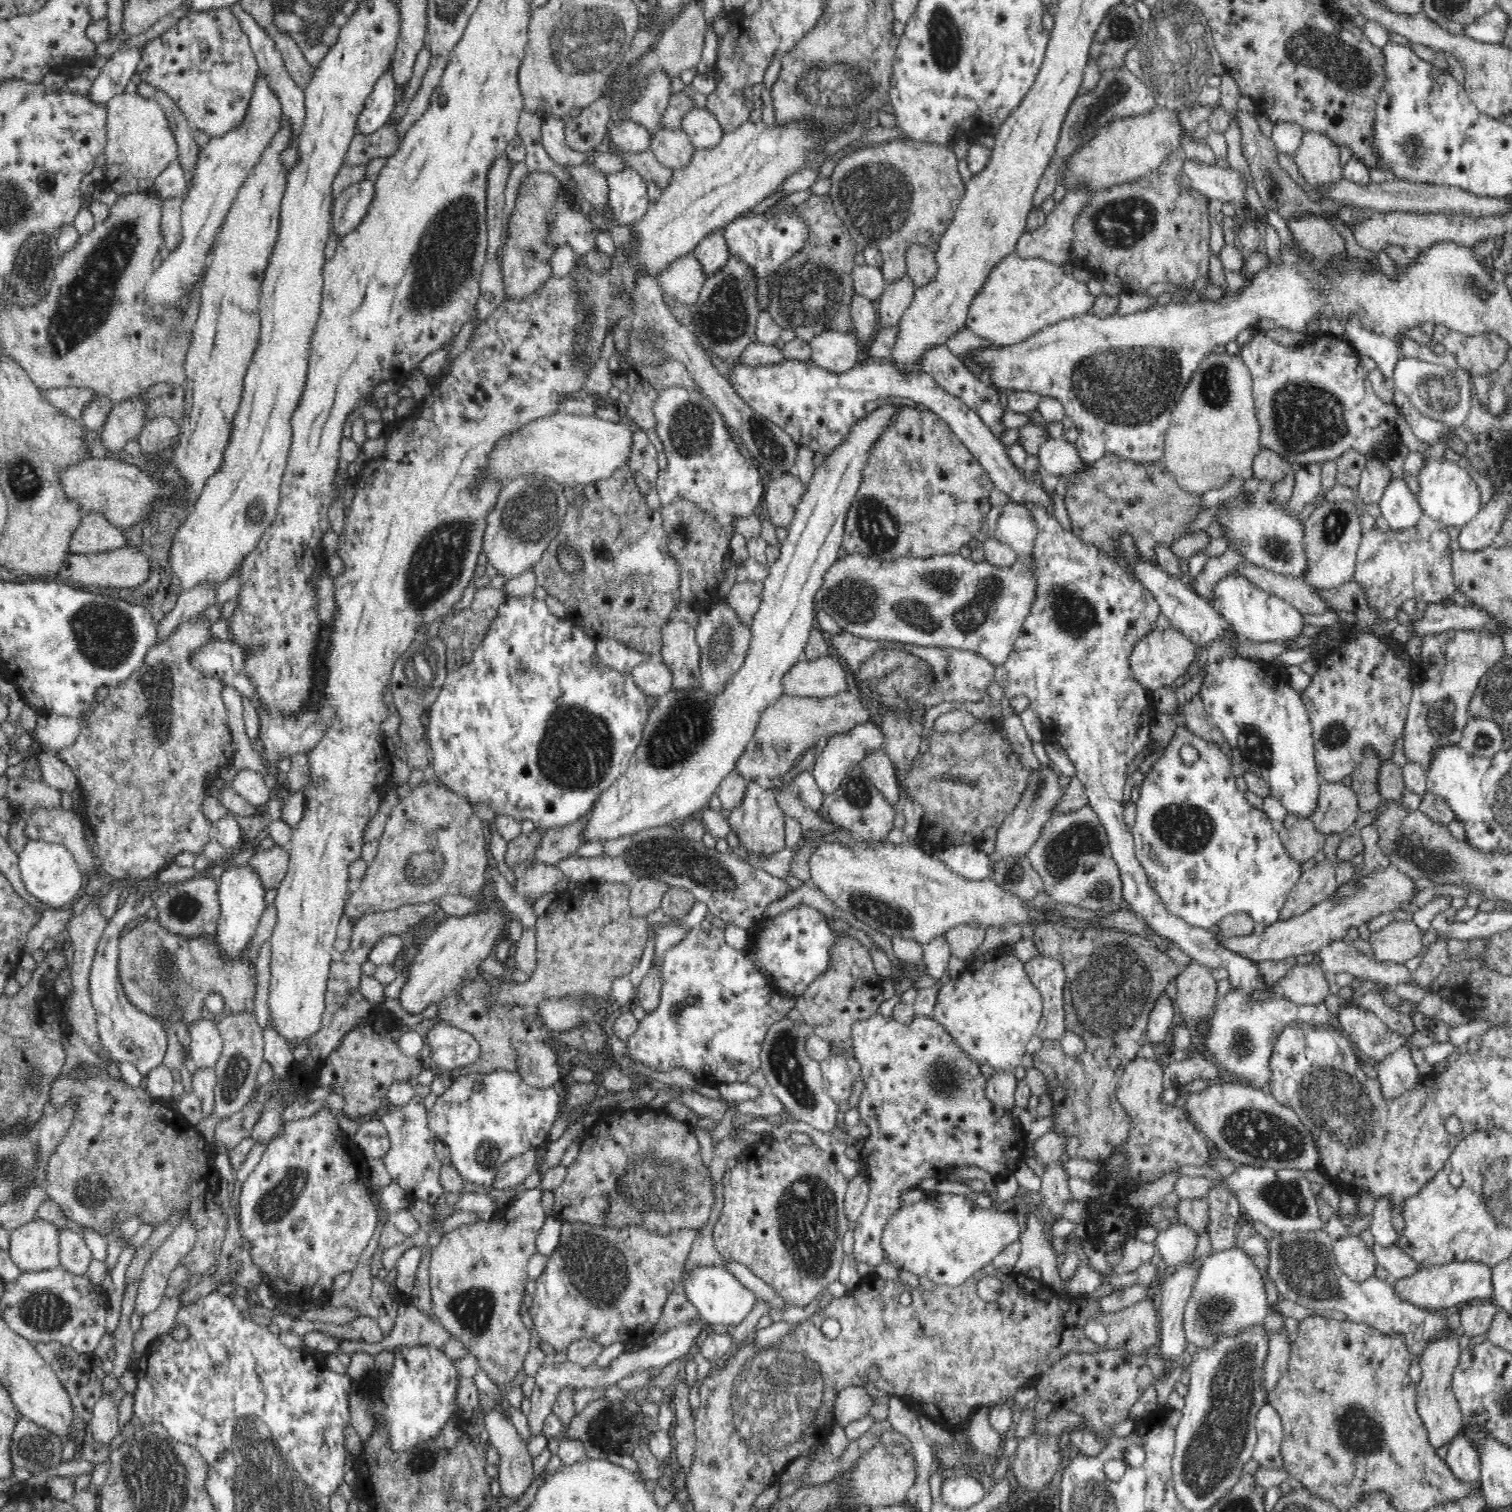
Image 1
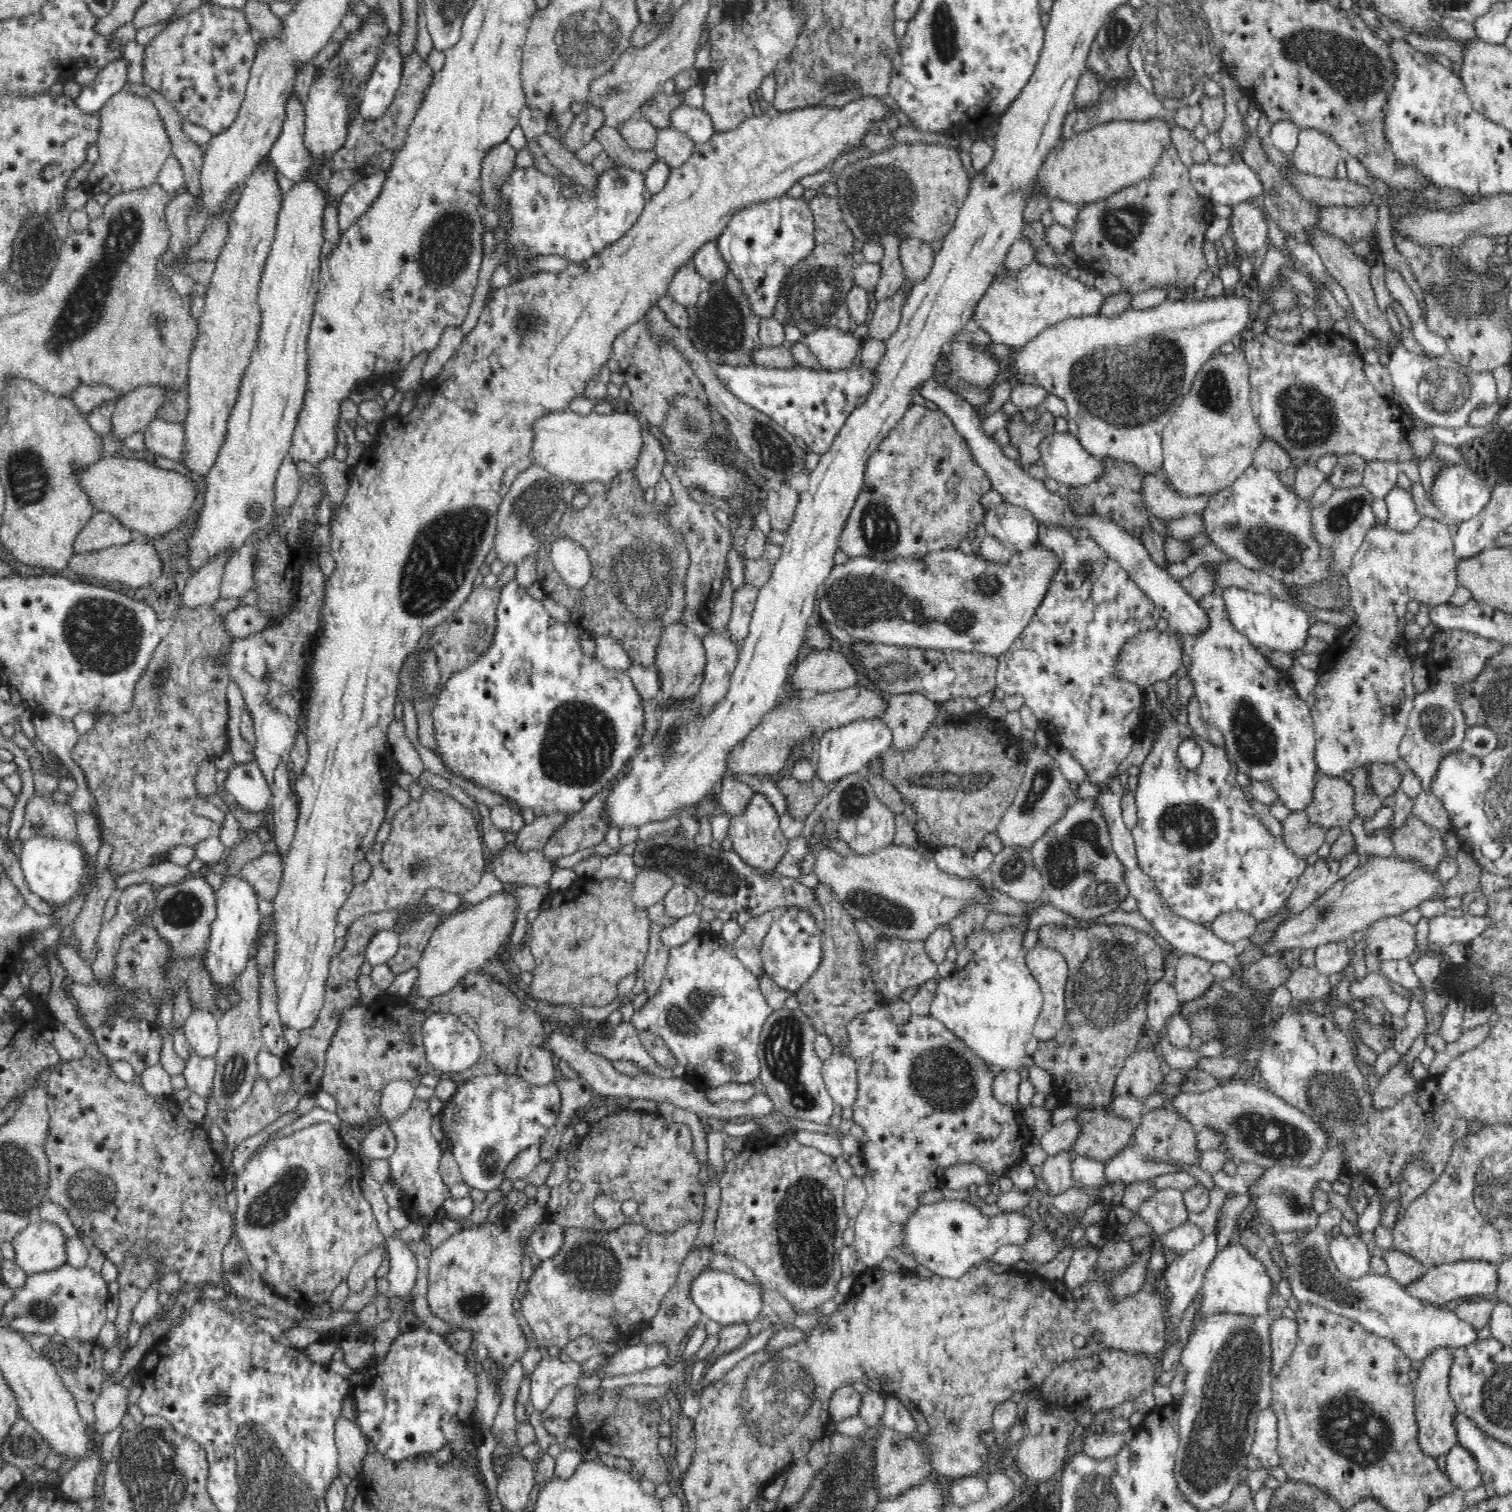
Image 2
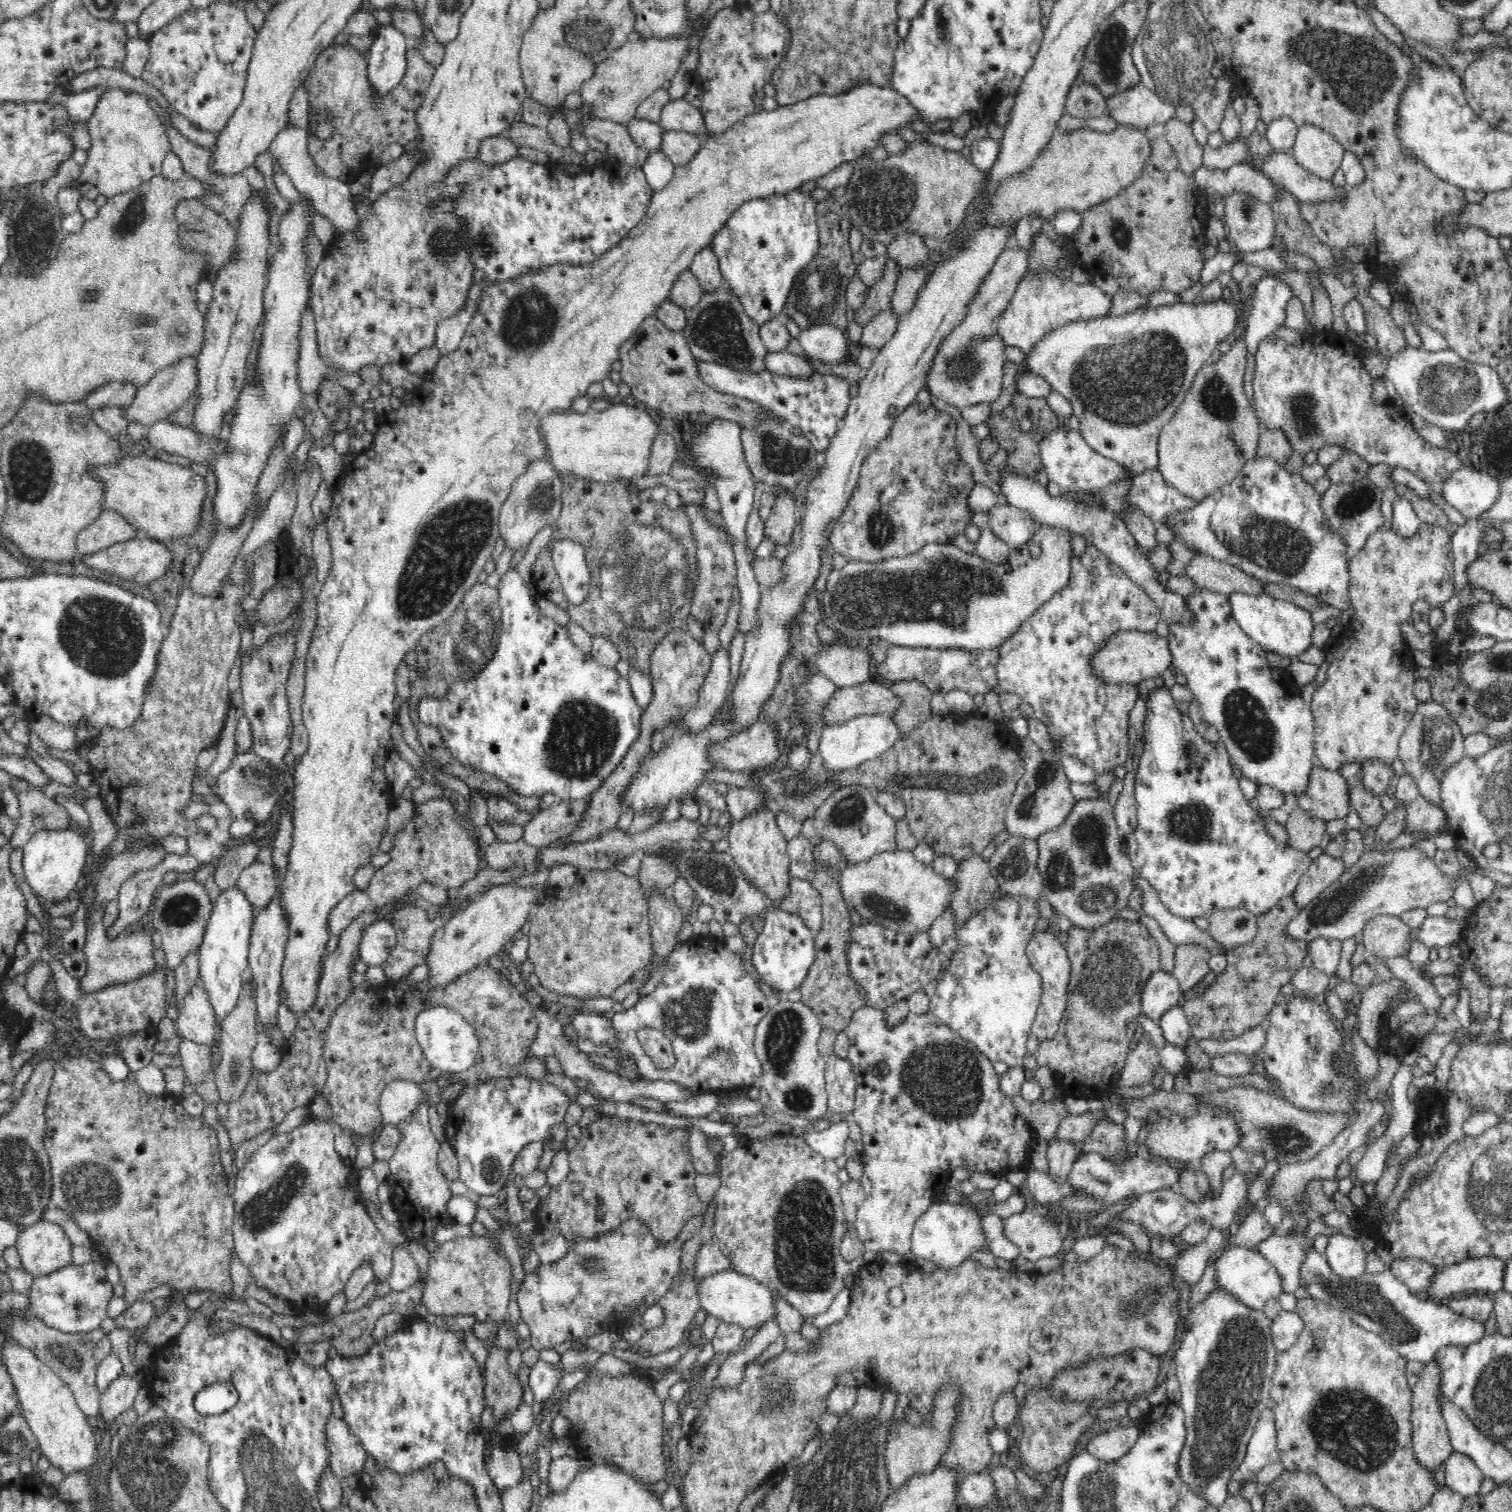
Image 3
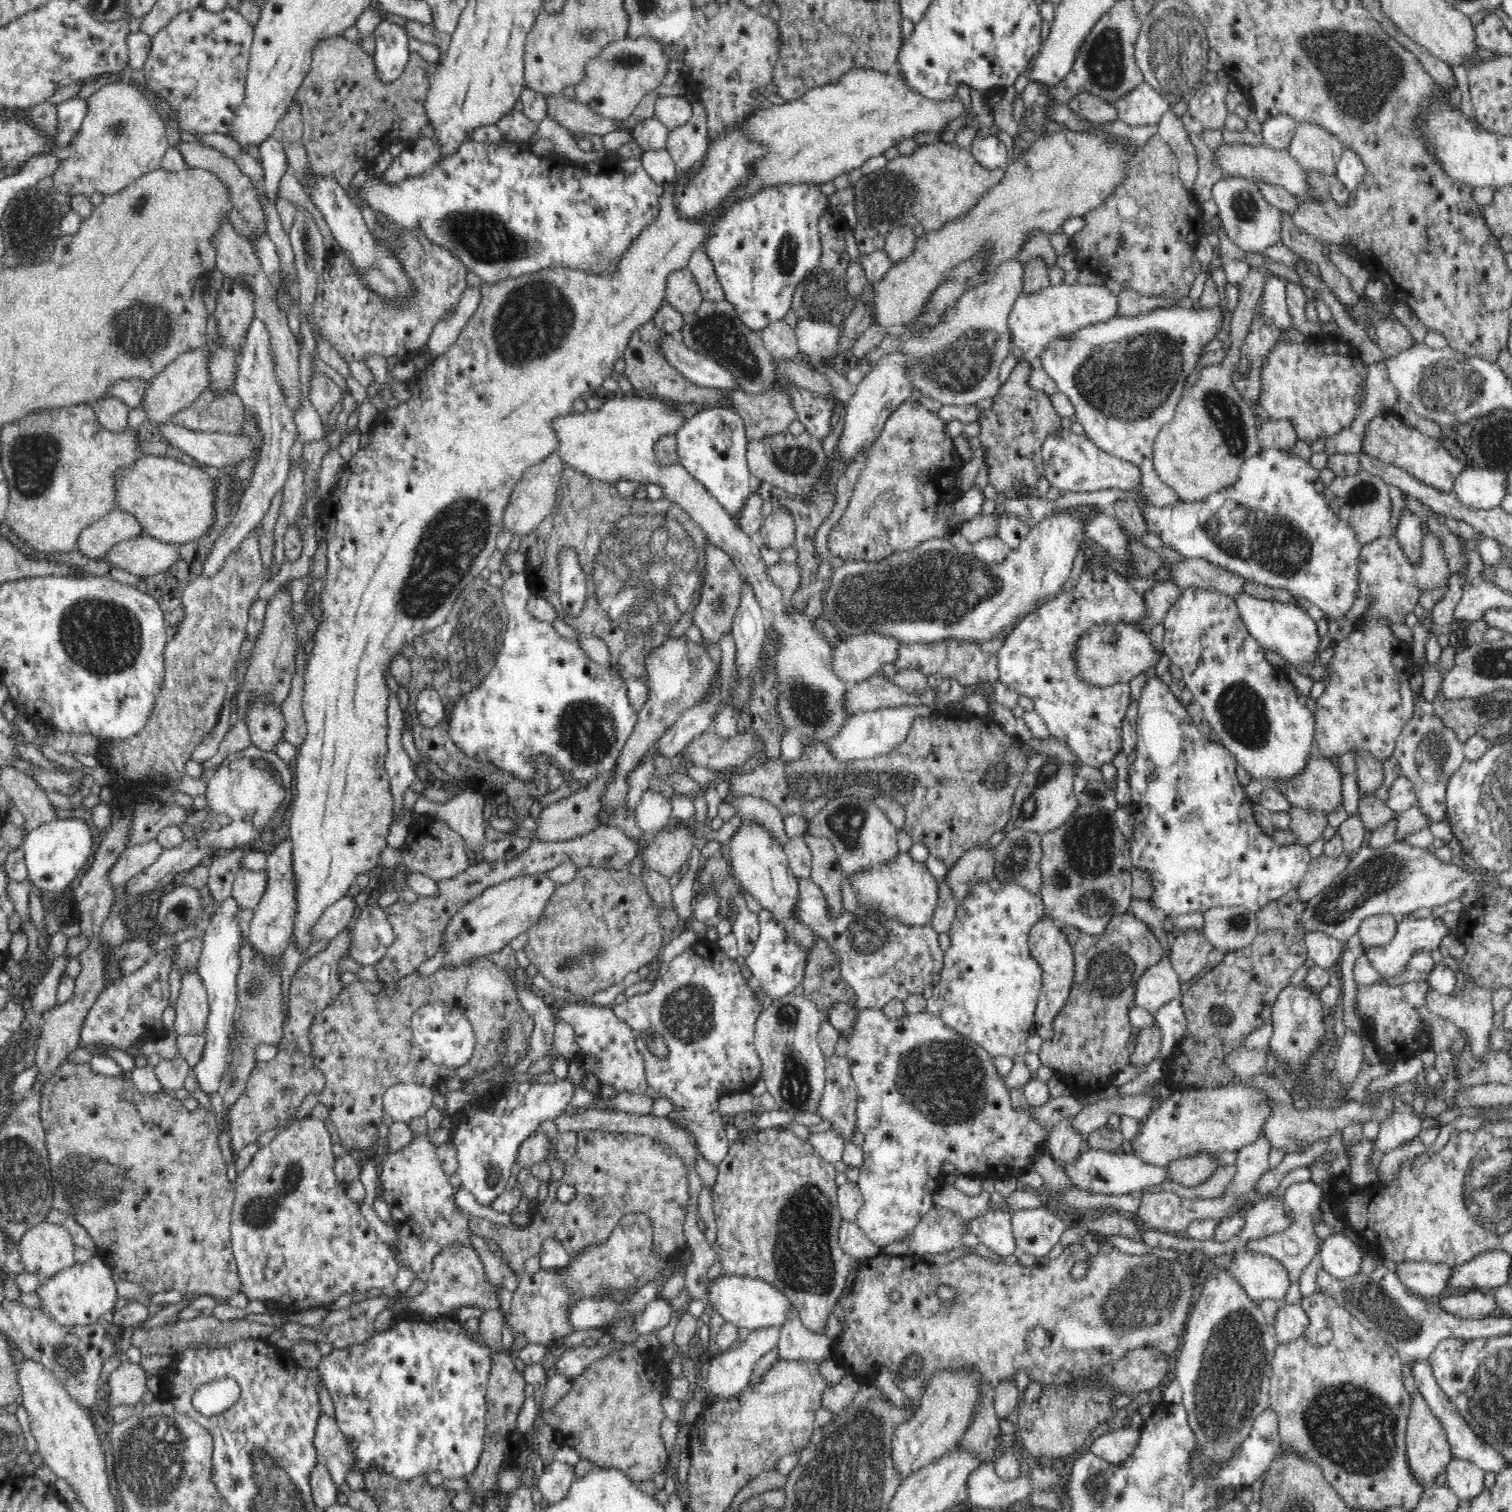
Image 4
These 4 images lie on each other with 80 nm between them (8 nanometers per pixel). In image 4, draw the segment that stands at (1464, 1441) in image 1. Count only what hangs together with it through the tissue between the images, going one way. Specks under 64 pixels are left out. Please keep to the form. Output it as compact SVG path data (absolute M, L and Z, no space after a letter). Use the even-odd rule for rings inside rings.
M1452 1458L1446 1470L1446 1484L1461 1500L1470 1500L1485 1489L1485 1472L1469 1461Z

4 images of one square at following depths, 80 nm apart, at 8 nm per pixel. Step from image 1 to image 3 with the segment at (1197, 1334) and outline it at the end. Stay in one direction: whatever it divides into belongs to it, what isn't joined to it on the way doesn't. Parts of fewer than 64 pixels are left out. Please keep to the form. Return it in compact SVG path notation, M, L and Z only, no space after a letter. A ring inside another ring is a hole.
M1236 1245L1225 1246L1212 1261L1215 1265L1216 1290L1224 1290L1226 1293L1232 1294L1232 1297L1252 1309L1263 1309L1268 1299L1278 1298L1282 1293L1280 1274L1276 1270L1276 1266L1264 1258L1258 1250Z

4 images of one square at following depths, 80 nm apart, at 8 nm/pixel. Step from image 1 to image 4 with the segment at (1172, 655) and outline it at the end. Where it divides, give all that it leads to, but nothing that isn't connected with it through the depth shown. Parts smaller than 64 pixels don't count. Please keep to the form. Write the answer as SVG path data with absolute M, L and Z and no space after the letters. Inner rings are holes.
M1104 623L1089 628L1081 638L1074 643L1071 660L1077 665L1077 673L1090 684L1112 686L1116 682L1125 682L1139 674L1144 674L1150 668L1155 668L1164 655L1162 650L1152 645L1148 633L1138 627L1124 624Z

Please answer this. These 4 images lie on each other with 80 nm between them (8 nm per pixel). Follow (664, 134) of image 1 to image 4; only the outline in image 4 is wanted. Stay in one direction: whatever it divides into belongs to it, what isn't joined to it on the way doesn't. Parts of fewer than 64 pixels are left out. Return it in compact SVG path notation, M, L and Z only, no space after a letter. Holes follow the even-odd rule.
M694 104L692 110L688 124L670 131L667 139L666 149L674 159L676 171L695 166L709 148L706 109L702 104Z

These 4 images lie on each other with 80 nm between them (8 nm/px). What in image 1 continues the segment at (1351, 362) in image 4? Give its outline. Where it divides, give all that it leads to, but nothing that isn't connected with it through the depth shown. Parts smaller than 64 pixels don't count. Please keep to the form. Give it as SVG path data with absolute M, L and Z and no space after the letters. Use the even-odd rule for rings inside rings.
M1256 330L1252 338L1246 344L1240 346L1239 355L1248 367L1251 379L1253 380L1253 402L1256 416L1260 423L1260 449L1272 449L1272 451L1276 451L1276 453L1280 454L1280 457L1284 458L1284 461L1288 461L1290 464L1297 462L1300 465L1306 465L1308 463L1321 464L1326 461L1336 461L1339 456L1342 456L1349 449L1357 450L1368 457L1378 457L1376 452L1380 452L1380 450L1388 452L1388 448L1394 448L1394 444L1392 444L1394 442L1394 424L1388 422L1388 412L1394 412L1394 410L1392 410L1392 406L1382 404L1380 398L1376 396L1372 383L1368 380L1369 373L1360 365L1360 356L1354 352L1350 343L1344 338L1324 336L1324 338L1318 338L1318 340L1310 342L1308 346L1292 350L1292 348L1286 348L1286 343L1283 344L1281 341L1277 343L1273 342L1263 332Z

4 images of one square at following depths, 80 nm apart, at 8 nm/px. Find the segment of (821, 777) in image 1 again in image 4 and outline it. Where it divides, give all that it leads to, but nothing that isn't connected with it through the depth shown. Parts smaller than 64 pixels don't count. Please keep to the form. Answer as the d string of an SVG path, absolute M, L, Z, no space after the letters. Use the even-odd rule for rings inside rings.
M930 704L886 707L873 711L857 712L855 715L848 716L843 728L825 744L831 754L840 762L854 764L864 759L872 760L874 756L888 754L894 747L898 746L906 738L915 718L928 716L932 709L933 705Z

